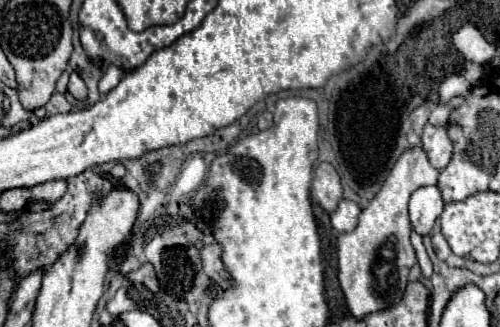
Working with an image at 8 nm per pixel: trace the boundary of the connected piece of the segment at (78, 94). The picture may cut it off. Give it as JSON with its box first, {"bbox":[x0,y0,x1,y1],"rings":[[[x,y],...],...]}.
{"bbox":[68,71,88,101],"rings":[[[72,71],[72,73],[70,73],[68,91],[70,91],[78,101],[86,101],[86,97],[88,97],[88,89],[86,89],[86,85],[84,85],[82,77],[80,77],[76,71]]]}

